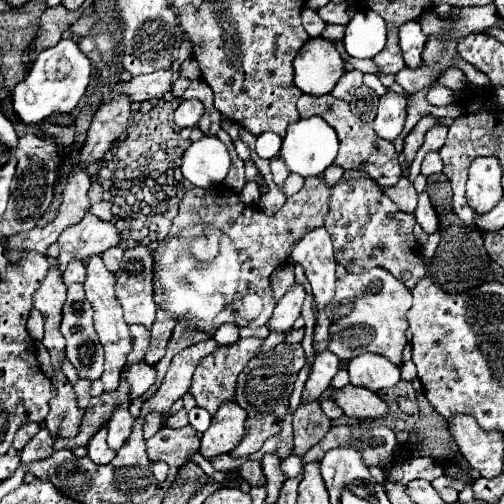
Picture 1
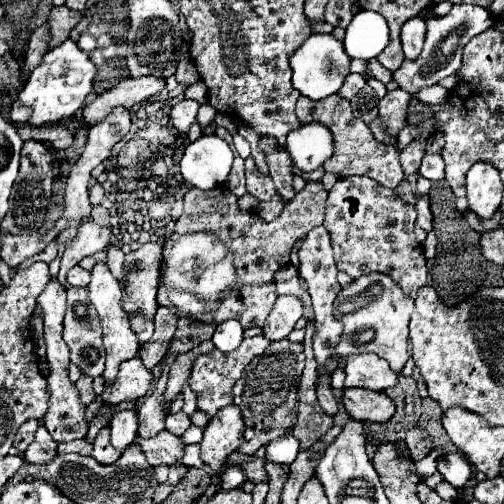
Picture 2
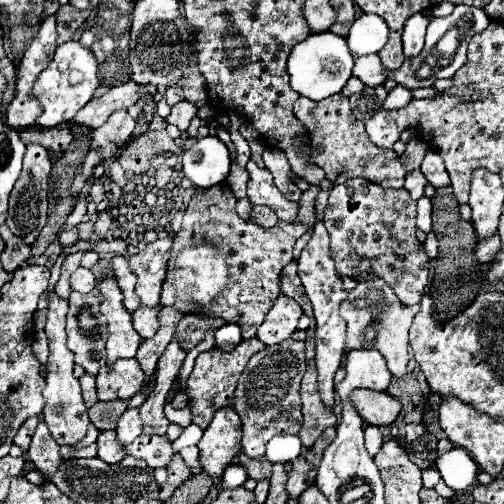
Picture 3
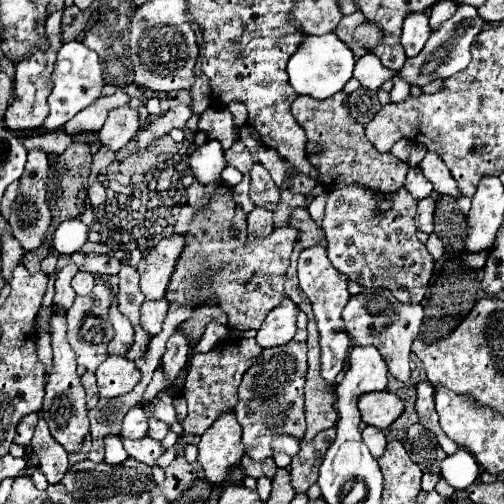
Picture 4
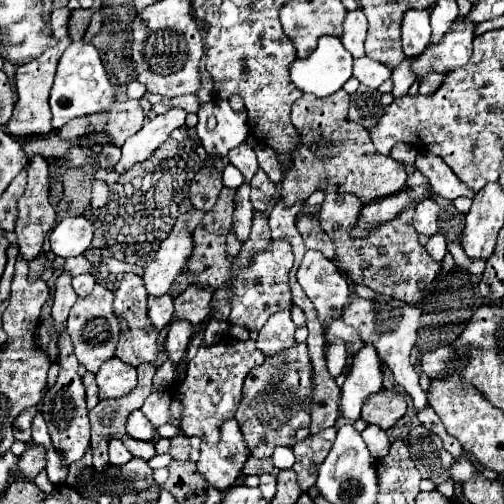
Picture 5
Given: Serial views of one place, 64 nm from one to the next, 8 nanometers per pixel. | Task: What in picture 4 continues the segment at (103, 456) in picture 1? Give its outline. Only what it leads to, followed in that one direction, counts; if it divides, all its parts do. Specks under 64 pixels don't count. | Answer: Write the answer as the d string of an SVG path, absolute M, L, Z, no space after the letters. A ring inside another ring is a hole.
M106 436L104 438L104 460L108 464L120 464L128 458L128 452L124 452L120 436Z

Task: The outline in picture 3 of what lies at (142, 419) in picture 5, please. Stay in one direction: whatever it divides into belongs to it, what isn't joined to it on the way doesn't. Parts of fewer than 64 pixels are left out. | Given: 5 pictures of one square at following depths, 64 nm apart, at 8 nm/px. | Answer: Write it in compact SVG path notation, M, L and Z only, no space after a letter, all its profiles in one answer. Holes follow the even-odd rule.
M128 408L120 416L120 420L116 424L116 440L118 440L118 444L126 446L128 442L138 438L140 434L142 434L142 420L138 416L138 410L136 408Z

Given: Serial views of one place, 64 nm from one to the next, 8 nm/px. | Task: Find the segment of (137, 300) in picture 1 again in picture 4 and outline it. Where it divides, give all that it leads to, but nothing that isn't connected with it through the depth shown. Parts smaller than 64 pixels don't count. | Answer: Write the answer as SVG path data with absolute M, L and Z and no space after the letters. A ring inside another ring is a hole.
M172 234L168 238L162 238L152 250L148 250L146 256L140 258L136 270L140 274L140 290L146 300L162 300L182 244L184 238Z

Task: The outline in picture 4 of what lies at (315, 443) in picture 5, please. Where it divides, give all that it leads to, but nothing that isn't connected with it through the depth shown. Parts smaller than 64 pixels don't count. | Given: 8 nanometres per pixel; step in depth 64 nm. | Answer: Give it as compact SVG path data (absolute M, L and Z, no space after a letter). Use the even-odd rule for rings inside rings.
M334 428L322 430L314 440L300 442L300 452L292 458L290 474L292 474L292 488L296 494L306 492L318 478L318 466L322 464L324 452L334 440Z

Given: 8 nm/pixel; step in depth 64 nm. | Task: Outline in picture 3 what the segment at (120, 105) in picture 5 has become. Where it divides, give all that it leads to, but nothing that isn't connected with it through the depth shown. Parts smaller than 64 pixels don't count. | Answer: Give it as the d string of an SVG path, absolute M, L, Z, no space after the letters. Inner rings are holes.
M116 110L100 128L92 130L90 150L84 158L84 164L80 166L80 172L72 178L72 184L70 184L70 194L72 194L74 204L80 200L82 188L84 188L86 180L90 178L92 168L96 164L100 164L104 158L112 158L116 148L126 144L126 140L130 138L134 128L136 128L134 118L128 116L126 110Z

